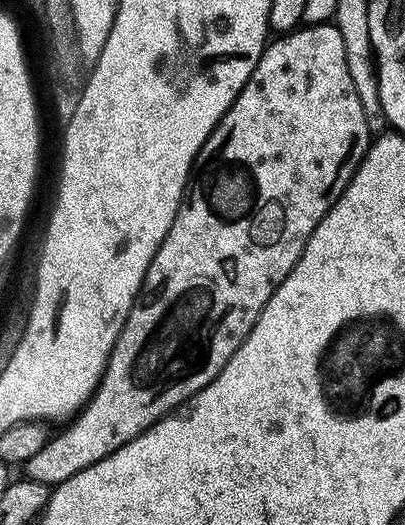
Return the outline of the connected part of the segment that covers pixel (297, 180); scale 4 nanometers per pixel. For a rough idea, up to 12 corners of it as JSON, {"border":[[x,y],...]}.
{"border":[[336,24],[197,152],[50,487],[227,367],[371,134]]}

